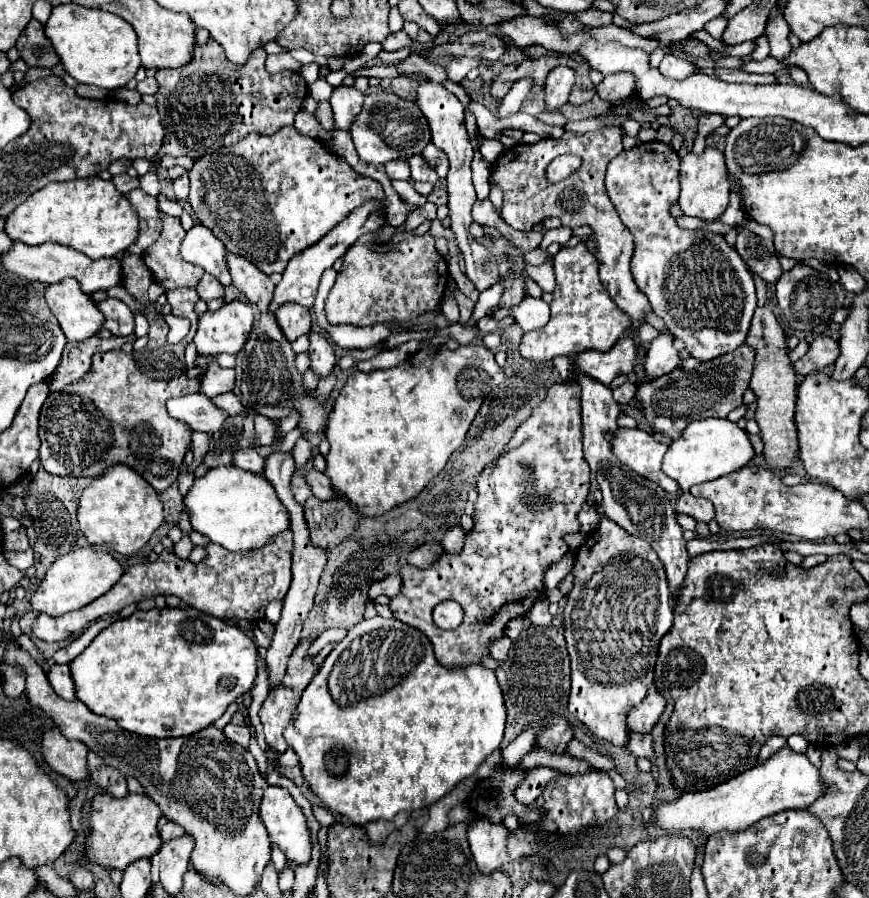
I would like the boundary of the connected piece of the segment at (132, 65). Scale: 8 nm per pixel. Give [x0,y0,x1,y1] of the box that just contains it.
[44,2,140,90]

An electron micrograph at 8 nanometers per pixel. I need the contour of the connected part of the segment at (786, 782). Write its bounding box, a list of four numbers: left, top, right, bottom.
[650,746,824,836]

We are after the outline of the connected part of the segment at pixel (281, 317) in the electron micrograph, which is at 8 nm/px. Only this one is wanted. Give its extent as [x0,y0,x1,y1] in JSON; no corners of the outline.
[276,304,312,340]

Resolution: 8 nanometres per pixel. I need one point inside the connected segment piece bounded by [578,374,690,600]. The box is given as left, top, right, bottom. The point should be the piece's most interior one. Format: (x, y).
(641, 507)

